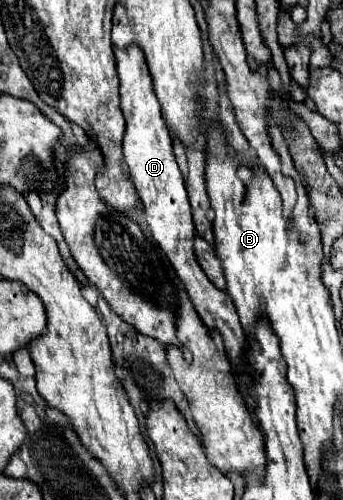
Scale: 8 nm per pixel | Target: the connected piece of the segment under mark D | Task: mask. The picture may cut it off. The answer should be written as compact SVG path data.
M113 45L117 73L119 73L119 97L121 97L121 111L127 121L127 131L123 137L123 155L125 163L129 167L129 175L135 183L135 189L139 193L139 201L143 205L145 221L151 229L151 237L161 245L167 261L175 269L177 277L185 285L189 299L199 313L201 321L207 327L215 327L225 343L227 357L231 365L235 365L239 371L245 371L245 333L239 323L235 305L231 297L217 289L211 281L207 281L205 273L201 271L195 255L193 255L193 237L195 227L191 219L191 207L183 183L183 175L177 167L171 137L167 131L167 125L161 115L161 105L157 101L157 95L153 93L153 79L149 77L149 69L145 69L145 53L133 45L133 49L117 49Z

